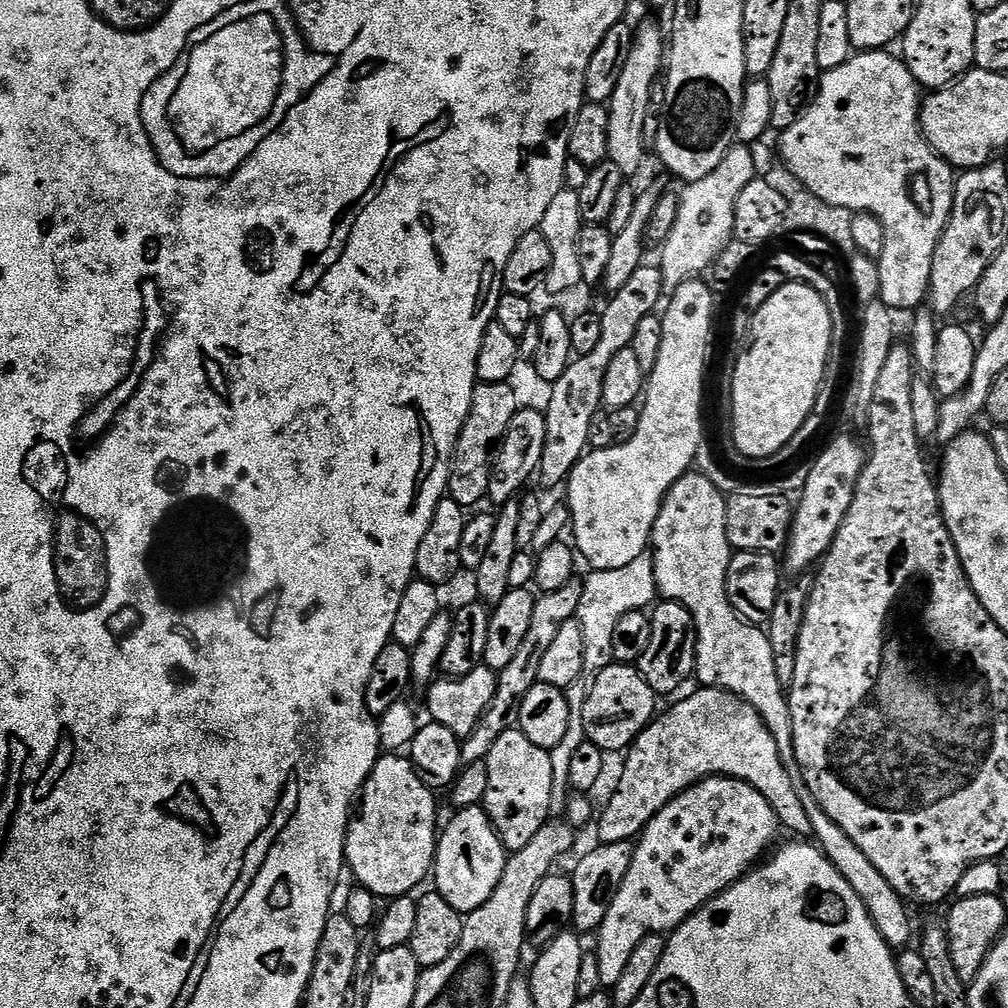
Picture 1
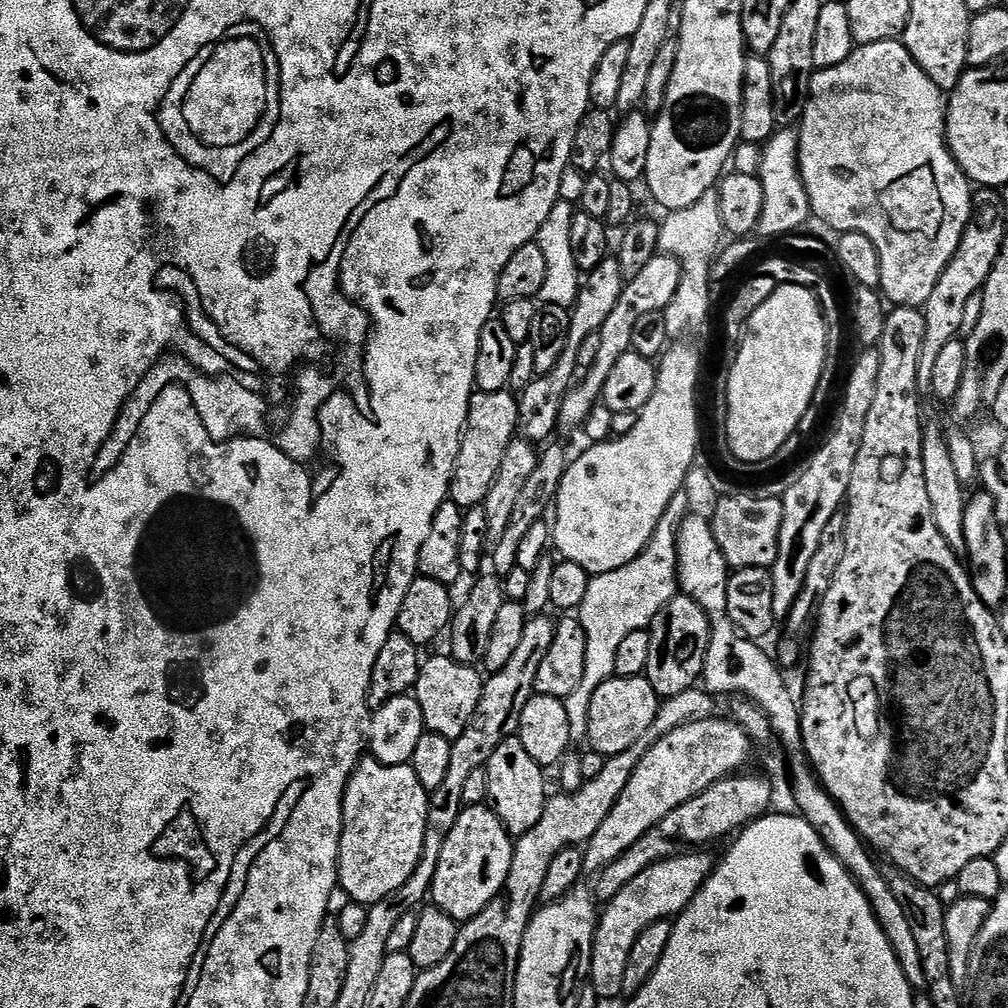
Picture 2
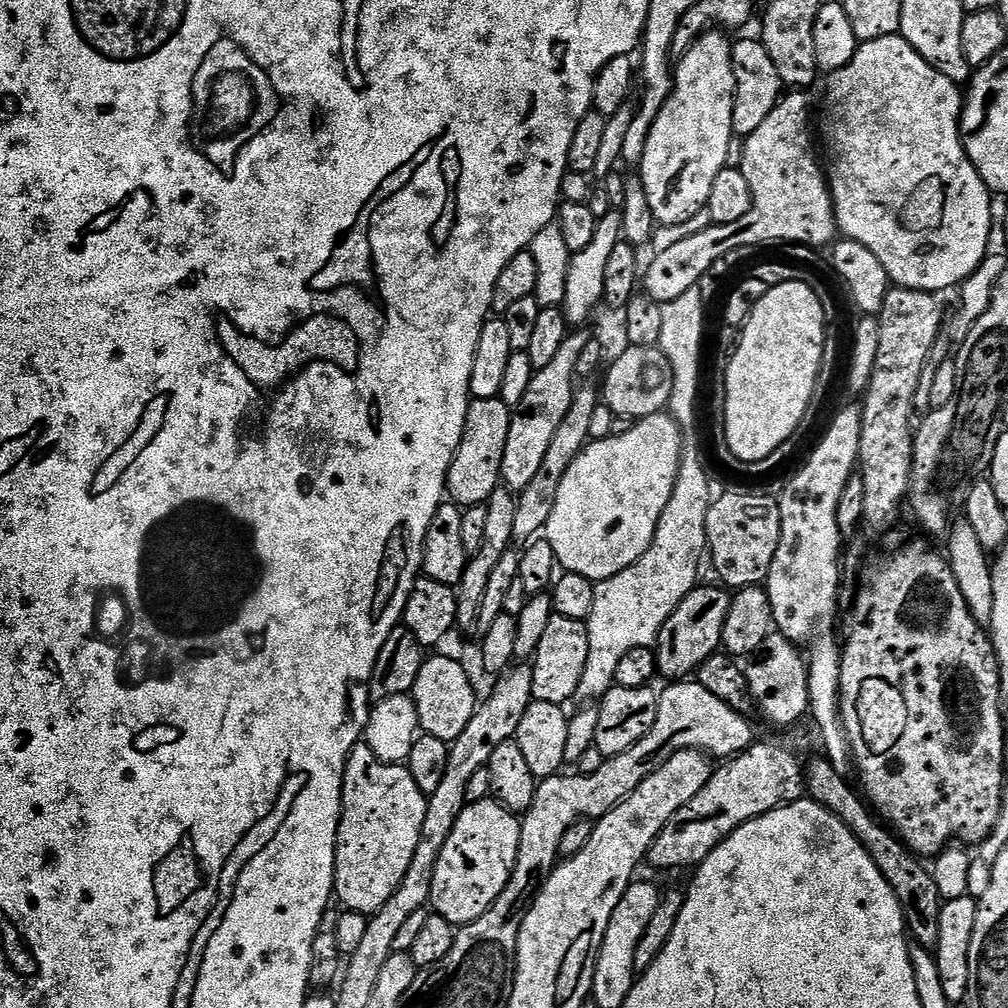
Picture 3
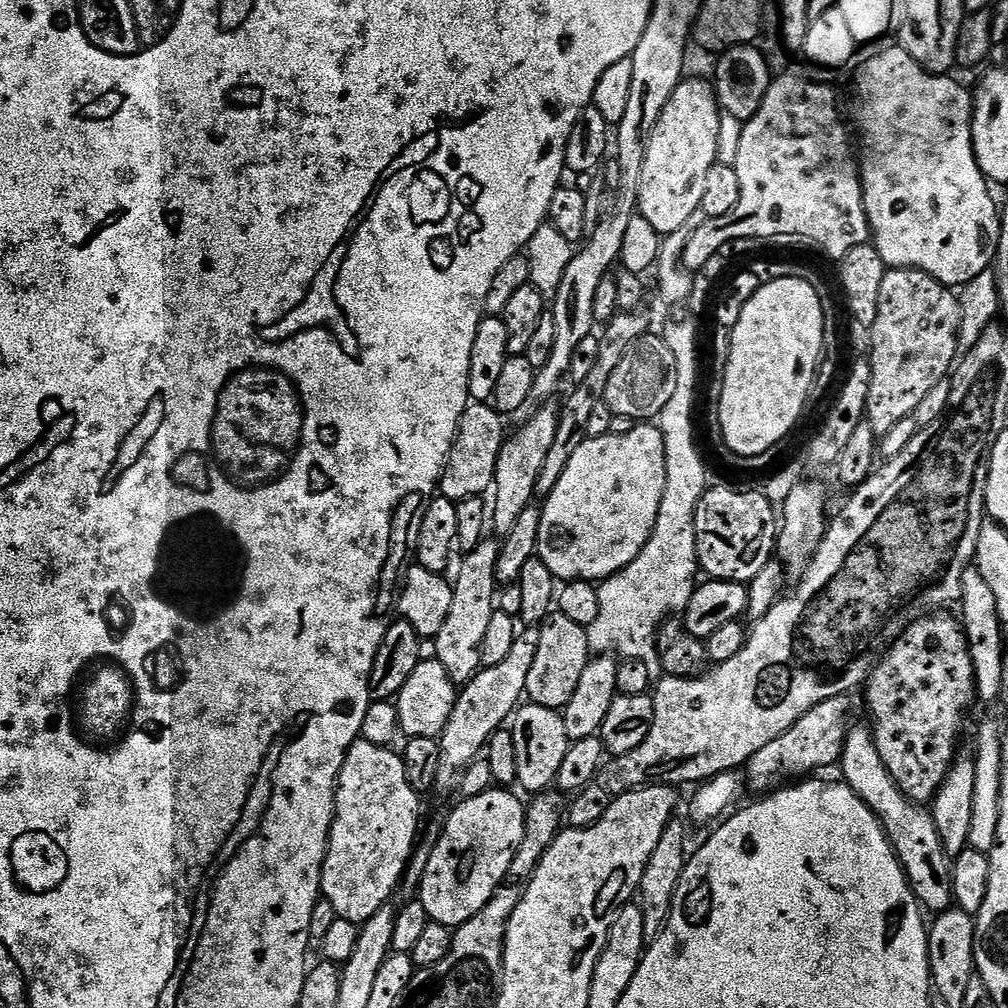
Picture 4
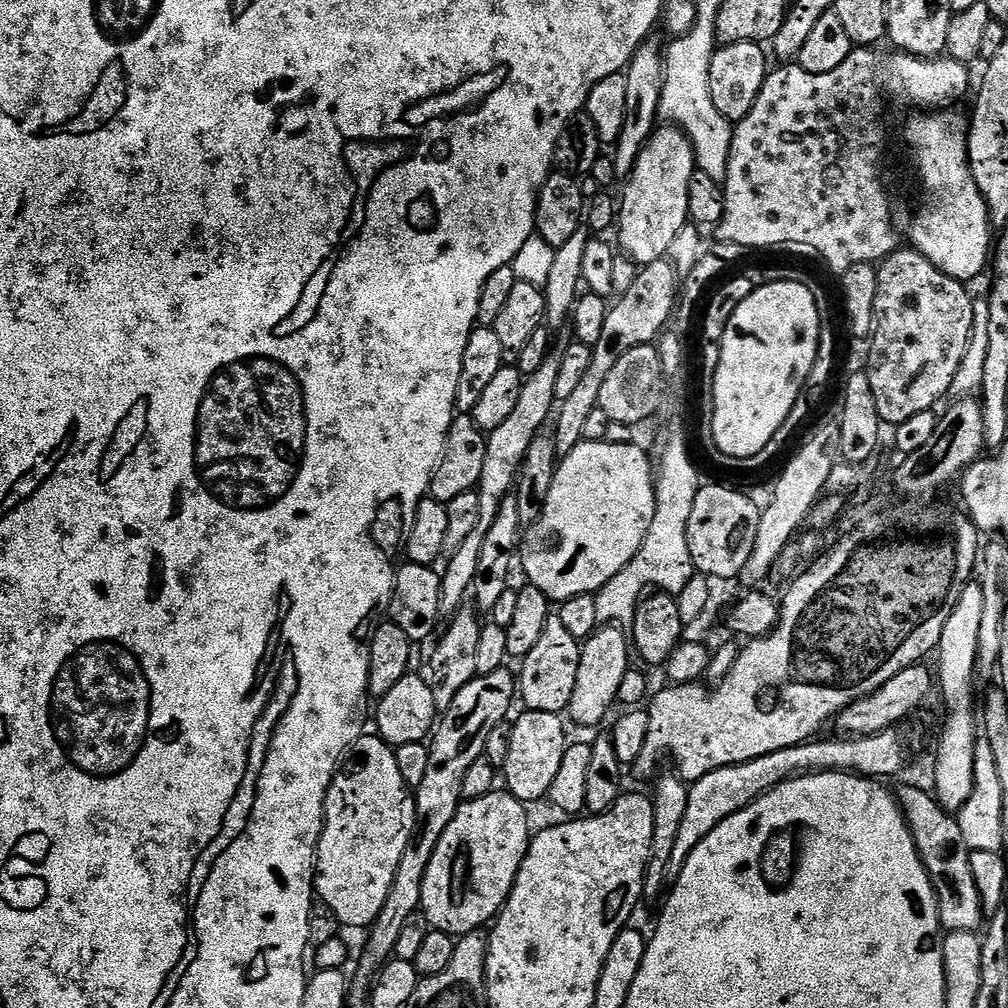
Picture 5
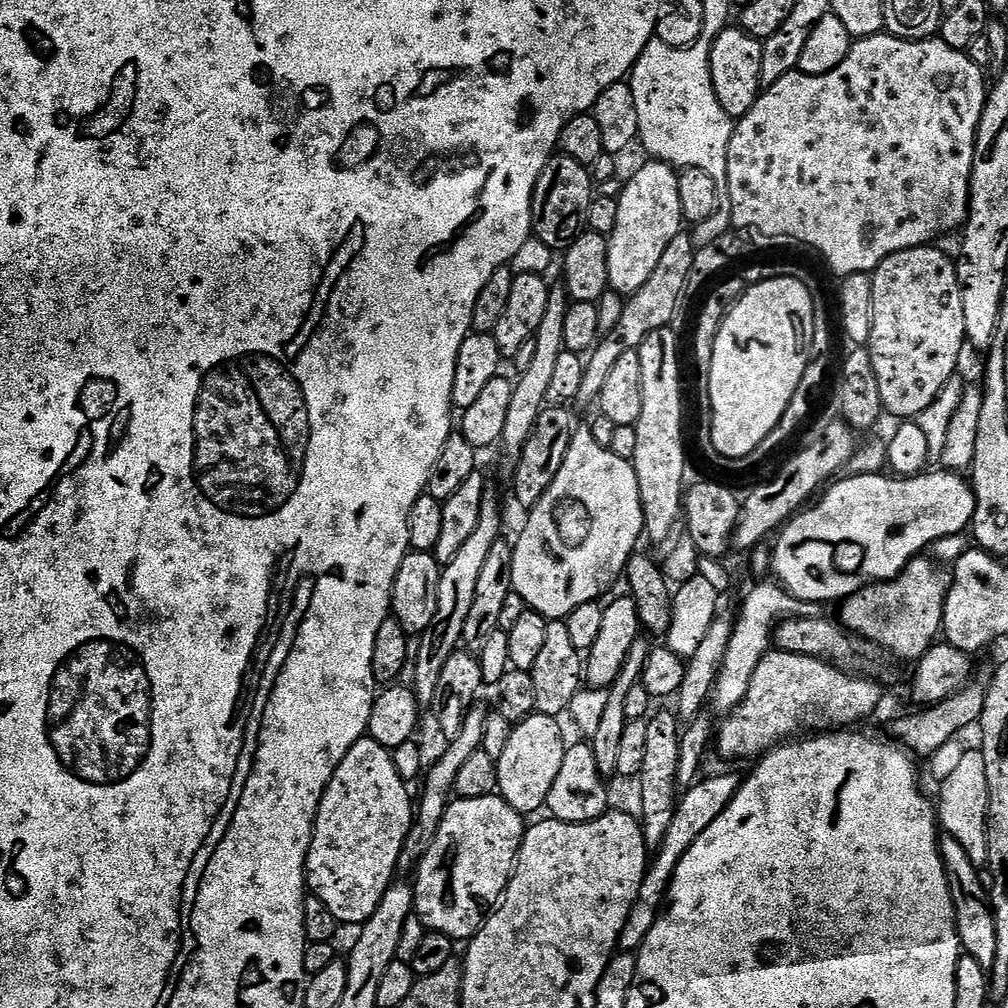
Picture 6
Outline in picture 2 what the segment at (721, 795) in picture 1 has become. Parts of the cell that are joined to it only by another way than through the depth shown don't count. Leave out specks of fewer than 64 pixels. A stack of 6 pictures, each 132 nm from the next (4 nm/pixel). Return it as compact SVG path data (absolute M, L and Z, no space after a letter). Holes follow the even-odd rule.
M704 850L685 852L682 856L672 856L669 860L659 860L651 864L630 886L626 886L613 900L607 901L608 908L599 913L596 937L592 947L592 974L590 982L601 1001L612 1000L624 992L624 971L626 958L638 942L638 934L659 920L675 918L688 907L698 894L698 890L707 882L714 867L714 860Z

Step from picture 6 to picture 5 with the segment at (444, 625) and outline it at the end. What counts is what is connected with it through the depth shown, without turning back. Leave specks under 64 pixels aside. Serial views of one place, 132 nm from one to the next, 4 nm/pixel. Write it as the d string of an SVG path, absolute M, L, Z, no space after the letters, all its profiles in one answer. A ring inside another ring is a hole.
M552 350L548 353L542 366L533 373L524 376L522 394L518 394L518 403L514 411L498 426L498 430L487 433L486 459L482 466L482 478L475 487L478 494L479 517L478 527L473 530L462 546L458 554L447 557L448 569L443 569L440 578L440 618L447 622L456 617L456 611L465 607L472 591L472 583L478 574L478 558L482 558L482 541L486 539L486 533L490 526L494 526L494 518L498 518L498 510L506 497L513 495L516 487L516 477L520 475L520 467L526 458L526 450L530 450L530 442L534 442L536 436L545 431L544 423L549 423L558 401L554 394L558 382L558 370L562 367L563 351Z

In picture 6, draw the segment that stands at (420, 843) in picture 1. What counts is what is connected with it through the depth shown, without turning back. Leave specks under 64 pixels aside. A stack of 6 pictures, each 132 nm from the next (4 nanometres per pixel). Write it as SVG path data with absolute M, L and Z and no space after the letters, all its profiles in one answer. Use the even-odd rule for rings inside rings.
M362 738L358 742L354 742L354 746L350 746L346 758L342 758L338 770L334 770L334 774L326 786L324 797L320 803L320 809L316 815L316 828L312 831L312 844L308 847L306 888L311 895L322 898L322 902L326 902L326 910L330 910L330 914L334 914L334 918L341 925L356 924L355 926L363 926L374 914L374 910L378 910L378 902L382 902L386 890L392 887L394 883L394 877L392 877L392 875L394 875L395 872L398 872L402 846L408 837L408 831L412 825L412 818L414 815L414 796L411 796L411 794L408 793L408 788L409 785L401 778L398 774L398 770L394 766L391 751L370 738Z

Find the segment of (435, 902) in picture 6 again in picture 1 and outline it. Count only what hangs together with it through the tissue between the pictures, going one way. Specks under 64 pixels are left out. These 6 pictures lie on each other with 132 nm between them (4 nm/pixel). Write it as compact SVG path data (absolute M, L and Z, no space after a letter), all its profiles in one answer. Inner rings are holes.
M483 807L462 808L455 815L445 828L443 825L438 836L434 888L454 910L467 914L478 910L478 906L494 894L494 886L498 886L498 878L502 878L506 849Z

